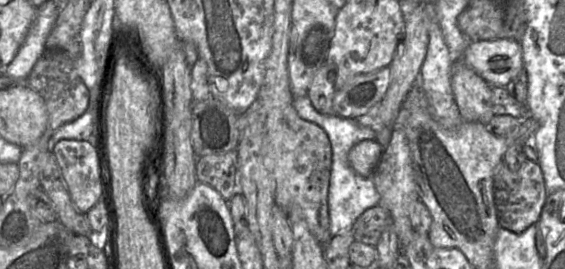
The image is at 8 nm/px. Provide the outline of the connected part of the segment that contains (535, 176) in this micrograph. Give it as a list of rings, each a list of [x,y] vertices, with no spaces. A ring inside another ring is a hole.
[[[527,159],[519,170],[512,171],[503,160],[495,170],[494,194],[499,225],[515,233],[522,233],[530,225],[539,221],[547,198],[544,174],[540,164]]]

